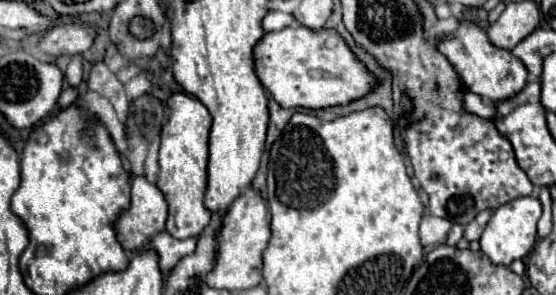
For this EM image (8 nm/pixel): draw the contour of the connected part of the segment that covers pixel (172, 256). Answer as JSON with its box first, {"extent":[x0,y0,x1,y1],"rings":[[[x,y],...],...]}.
{"extent":[147,230,197,272],"rings":[[[163,230],[157,236],[153,236],[147,246],[159,254],[159,268],[163,272],[169,272],[173,270],[173,264],[177,264],[177,260],[193,254],[193,248],[197,246],[197,238],[177,240]]]}

